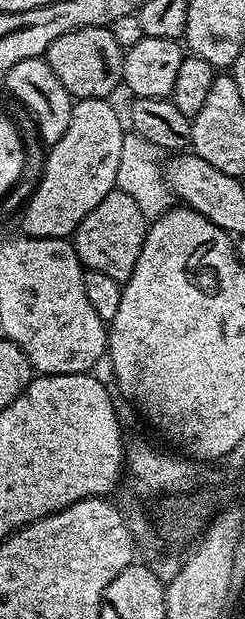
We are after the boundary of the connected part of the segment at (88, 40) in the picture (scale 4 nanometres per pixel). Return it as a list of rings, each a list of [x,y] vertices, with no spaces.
[[[85,27],[69,31],[69,35],[61,35],[61,39],[53,39],[53,43],[47,48],[45,59],[49,67],[53,67],[53,75],[61,79],[65,91],[69,91],[72,98],[110,98],[111,92],[120,88],[123,79],[124,52],[117,39],[113,39],[110,28]]]

